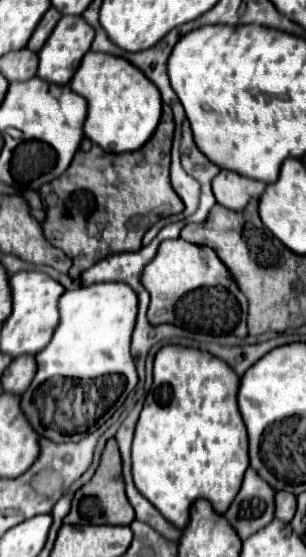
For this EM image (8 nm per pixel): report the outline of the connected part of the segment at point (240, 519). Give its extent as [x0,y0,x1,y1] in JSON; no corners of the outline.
[224,469,274,541]

